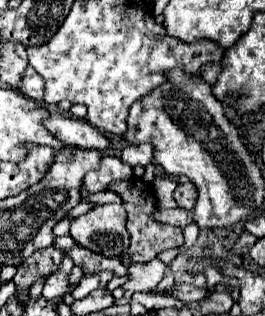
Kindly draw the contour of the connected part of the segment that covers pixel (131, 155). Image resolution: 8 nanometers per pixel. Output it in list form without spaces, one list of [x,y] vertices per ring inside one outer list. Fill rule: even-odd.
[[[130,144],[122,150],[120,160],[132,168],[148,166],[154,162],[154,148],[152,144]]]

